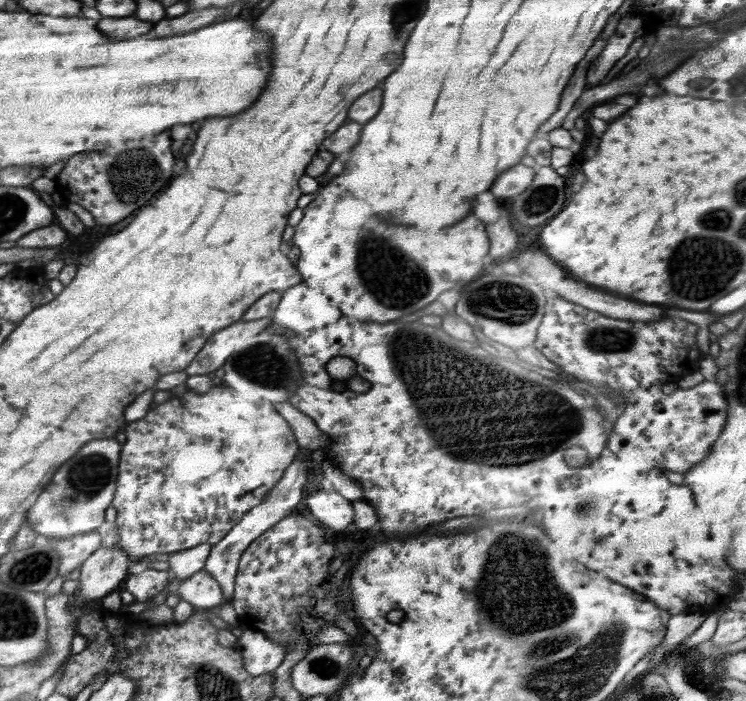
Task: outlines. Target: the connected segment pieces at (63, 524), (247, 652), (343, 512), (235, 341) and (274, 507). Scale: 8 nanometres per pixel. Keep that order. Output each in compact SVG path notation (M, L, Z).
M114 438L96 440L90 442L78 458L70 458L70 462L58 470L58 478L50 482L50 490L38 496L28 514L27 522L34 532L50 539L61 539L96 531L105 521L106 509L111 507L117 490L121 448Z
M250 629L243 630L237 640L237 649L243 656L246 672L252 676L271 673L287 655L283 646L266 638L264 633Z
M327 487L310 494L306 506L317 518L318 524L332 530L344 530L354 520L352 501Z
M272 315L258 320L238 321L233 325L221 328L220 332L212 334L206 346L198 352L194 362L186 368L188 376L208 375L220 369L228 357L247 345L254 336L264 332L272 324Z
M306 460L292 462L290 468L284 472L282 480L274 486L274 494L270 492L268 498L260 506L254 506L252 510L244 513L238 524L235 524L216 544L211 545L211 551L203 569L220 585L225 600L230 602L232 598L241 554L257 536L260 536L279 520L295 511L296 504L299 504L298 502L302 498L302 490L308 482L308 471Z

